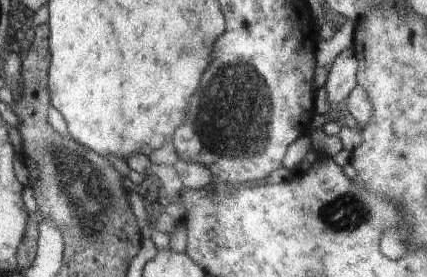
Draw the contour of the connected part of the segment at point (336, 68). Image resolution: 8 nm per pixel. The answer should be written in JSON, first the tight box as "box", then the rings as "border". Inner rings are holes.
{"box":[325,47,358,106],"border":[[[352,47],[345,49],[330,66],[325,88],[332,106],[342,106],[357,86],[358,60]]]}

